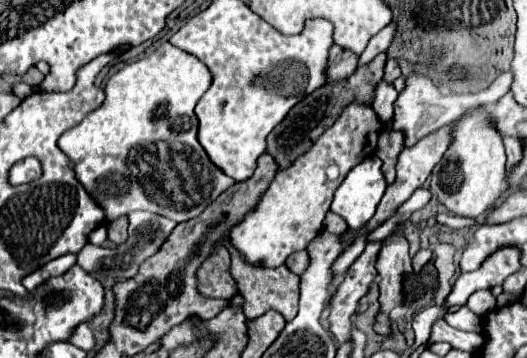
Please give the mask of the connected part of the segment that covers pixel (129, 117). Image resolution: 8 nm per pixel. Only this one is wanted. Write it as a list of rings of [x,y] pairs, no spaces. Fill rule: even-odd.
[[[162,43],[150,57],[130,63],[112,75],[104,89],[106,101],[102,107],[88,113],[82,123],[60,135],[58,147],[68,155],[70,167],[86,193],[104,209],[106,221],[114,221],[130,211],[146,211],[146,191],[128,163],[130,149],[138,149],[142,145],[180,139],[182,145],[194,149],[194,153],[202,159],[204,169],[212,175],[212,191],[208,199],[202,197],[200,203],[214,201],[234,183],[230,177],[226,181],[226,175],[210,163],[206,151],[198,143],[198,117],[194,107],[210,83],[210,71],[202,61],[178,47],[172,47],[170,43]]]

